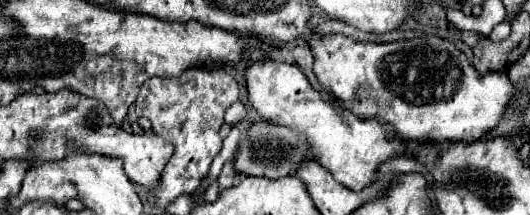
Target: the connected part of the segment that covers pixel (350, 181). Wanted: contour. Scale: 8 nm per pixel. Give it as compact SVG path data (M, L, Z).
M261 60L255 62L245 76L249 102L257 110L259 118L303 134L313 158L327 168L339 184L345 184L351 190L361 190L371 184L381 160L407 150L407 142L399 140L389 126L381 126L375 120L361 120L353 112L341 108L331 94L317 92L305 74L293 64Z

